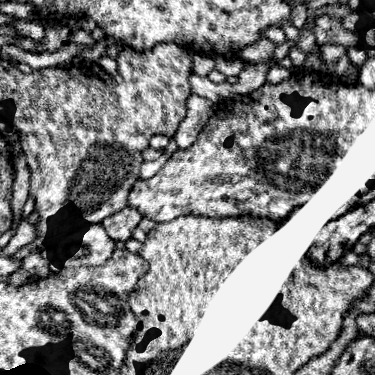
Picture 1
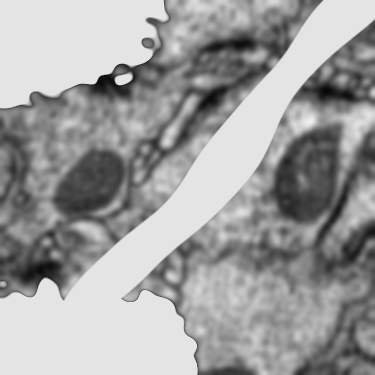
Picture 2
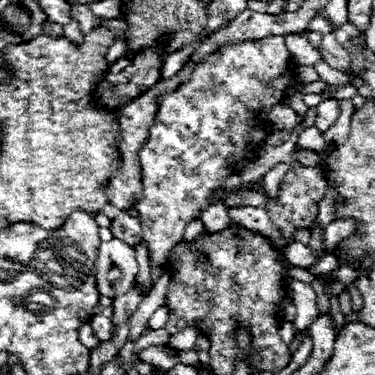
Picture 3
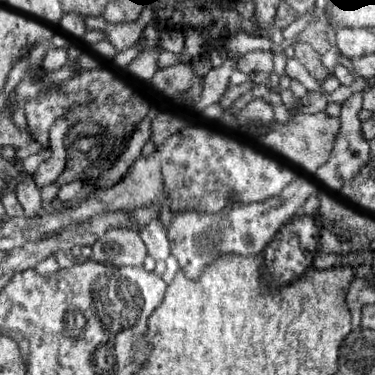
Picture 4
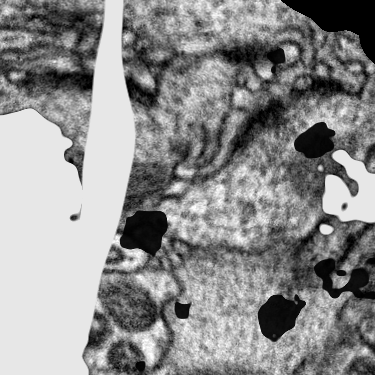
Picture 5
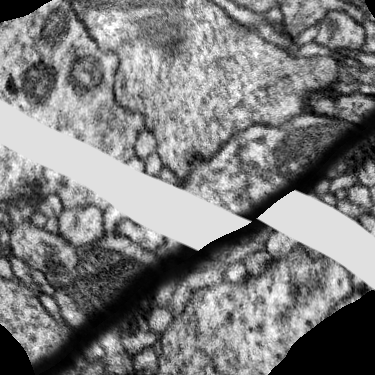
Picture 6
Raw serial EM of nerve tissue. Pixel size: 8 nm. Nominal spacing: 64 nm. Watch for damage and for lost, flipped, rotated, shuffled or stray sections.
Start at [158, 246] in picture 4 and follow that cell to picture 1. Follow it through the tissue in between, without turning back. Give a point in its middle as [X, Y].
[120, 225]

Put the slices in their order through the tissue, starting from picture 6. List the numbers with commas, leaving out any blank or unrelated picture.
6, 2, 1, 5, 3, 4

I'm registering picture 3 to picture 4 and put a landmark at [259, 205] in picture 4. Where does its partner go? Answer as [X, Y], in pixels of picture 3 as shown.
[153, 120]

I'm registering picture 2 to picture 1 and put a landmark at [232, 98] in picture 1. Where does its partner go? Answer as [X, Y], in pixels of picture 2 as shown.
[226, 87]

